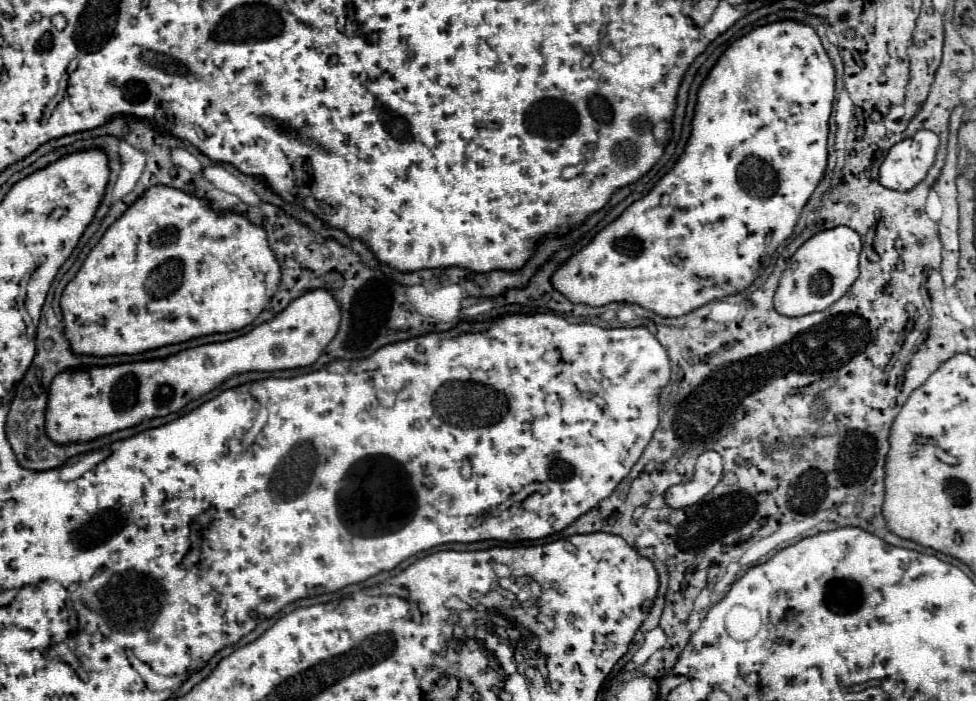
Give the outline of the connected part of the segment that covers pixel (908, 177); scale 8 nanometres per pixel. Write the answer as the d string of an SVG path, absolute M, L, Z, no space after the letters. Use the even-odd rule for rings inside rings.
M917 131L913 137L895 143L879 171L879 181L887 189L909 191L913 189L935 161L939 137L933 131Z

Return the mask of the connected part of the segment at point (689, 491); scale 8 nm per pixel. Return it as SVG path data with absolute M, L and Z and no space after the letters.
M705 451L699 455L695 473L689 481L673 485L665 491L665 503L671 509L687 509L701 501L719 481L721 481L721 457L715 451Z

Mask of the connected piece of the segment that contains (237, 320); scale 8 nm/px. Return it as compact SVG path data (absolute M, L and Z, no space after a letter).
M155 185L149 187L101 237L101 241L91 249L85 263L81 265L75 279L65 287L61 295L61 309L63 309L63 323L65 323L65 337L69 339L73 351L77 355L121 355L121 353L141 353L147 349L157 349L171 343L189 341L199 335L209 333L227 333L235 329L243 329L249 323L253 323L259 313L267 307L271 297L277 293L281 283L281 267L275 259L273 249L267 241L267 231L261 225L251 223L245 215L233 213L233 211L215 211L211 209L209 199L189 195L181 189L173 189L167 185Z

